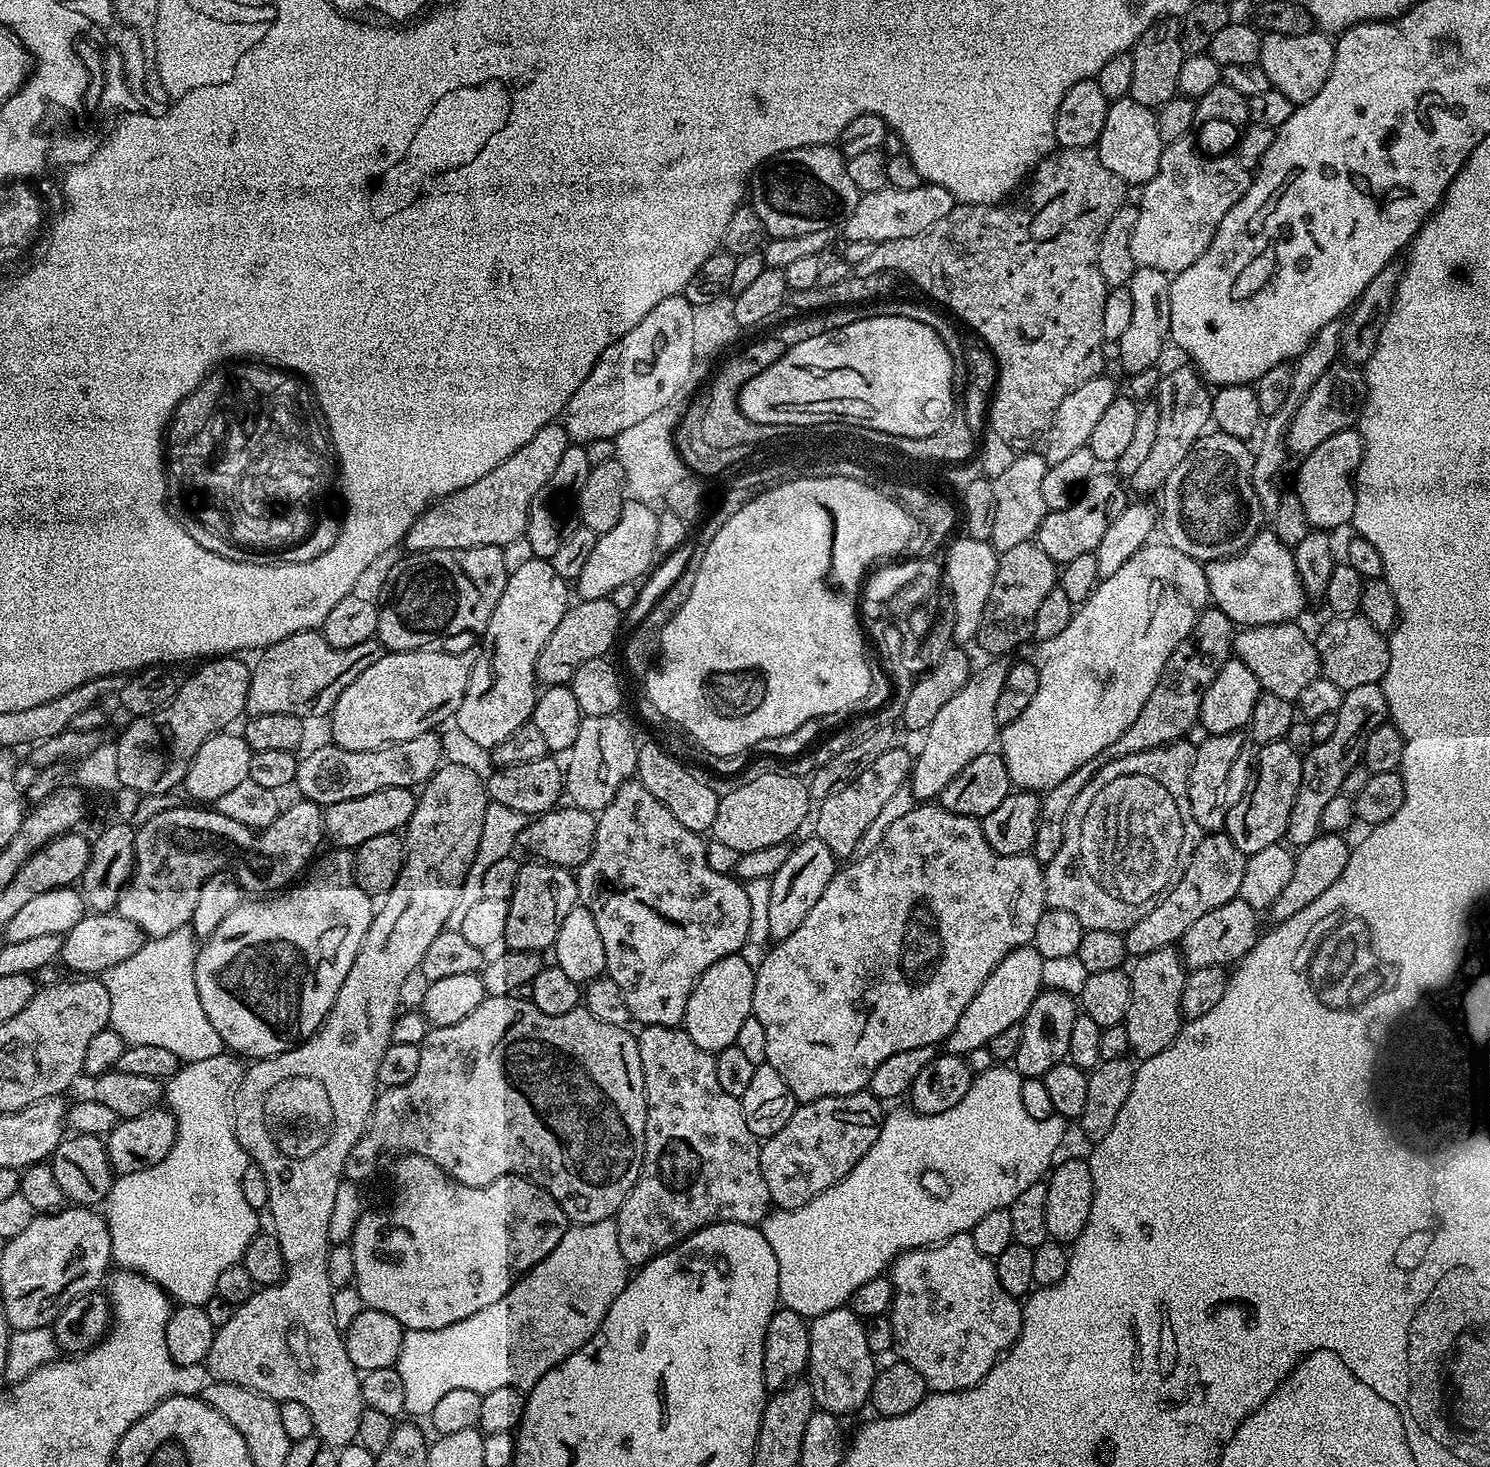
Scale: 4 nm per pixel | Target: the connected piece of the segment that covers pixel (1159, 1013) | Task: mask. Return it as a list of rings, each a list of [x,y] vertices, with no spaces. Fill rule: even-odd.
[[[1175,947],[1150,950],[1150,954],[1135,957],[1131,964],[1132,997],[1128,1017],[1123,1024],[1126,1026],[1126,1034],[1130,1034],[1131,1055],[1145,1060],[1154,1054],[1162,1054],[1162,1050],[1174,1042],[1181,1030],[1180,1003],[1186,965]]]

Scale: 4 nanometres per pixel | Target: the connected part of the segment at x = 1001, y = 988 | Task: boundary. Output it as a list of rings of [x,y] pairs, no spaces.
[[[1031,946],[1015,948],[1010,954],[1006,954],[1006,958],[1002,958],[1002,962],[994,966],[990,978],[982,982],[970,1006],[962,1010],[958,1026],[954,1026],[954,1030],[948,1035],[947,1051],[954,1056],[967,1057],[970,1050],[987,1048],[995,1036],[1002,1034],[1002,1030],[1020,1024],[1026,1010],[1030,1010],[1030,1002],[1034,1002],[1034,998],[1038,998],[1038,994],[1045,987],[1042,978],[1043,962],[1042,954],[1038,954],[1038,950]]]

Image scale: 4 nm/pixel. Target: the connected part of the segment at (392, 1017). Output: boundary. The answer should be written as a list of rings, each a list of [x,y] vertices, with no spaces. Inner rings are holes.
[[[445,762],[422,785],[416,797],[416,809],[413,812],[413,816],[409,819],[407,828],[403,829],[402,832],[404,841],[404,865],[402,870],[398,874],[392,889],[384,893],[378,907],[373,911],[370,926],[362,938],[362,946],[354,958],[354,966],[350,966],[350,974],[346,974],[346,978],[338,990],[338,998],[334,998],[334,1006],[330,1006],[328,1016],[320,1023],[319,1030],[309,1040],[302,1041],[296,1048],[286,1050],[277,1056],[260,1058],[255,1062],[249,1063],[244,1075],[240,1077],[240,1083],[237,1084],[236,1091],[230,1101],[232,1128],[236,1131],[238,1142],[242,1146],[242,1150],[247,1152],[249,1161],[257,1164],[262,1170],[262,1174],[266,1174],[266,1182],[270,1186],[270,1198],[268,1199],[266,1212],[267,1215],[272,1215],[270,1228],[278,1238],[278,1246],[282,1246],[284,1277],[276,1284],[269,1284],[253,1292],[252,1297],[245,1304],[235,1305],[230,1322],[226,1322],[226,1326],[217,1328],[216,1337],[210,1346],[210,1354],[206,1361],[208,1375],[212,1380],[221,1380],[222,1382],[230,1382],[238,1386],[246,1386],[250,1390],[261,1392],[262,1395],[268,1396],[271,1400],[277,1402],[281,1400],[302,1402],[302,1406],[306,1406],[310,1410],[310,1418],[314,1418],[315,1435],[319,1436],[321,1440],[325,1440],[331,1448],[337,1450],[355,1441],[358,1434],[358,1418],[362,1418],[365,1406],[364,1399],[360,1393],[361,1373],[356,1371],[354,1362],[350,1362],[350,1354],[346,1354],[342,1330],[338,1326],[334,1326],[334,1306],[332,1305],[332,1293],[334,1290],[330,1286],[330,1278],[326,1274],[326,1254],[330,1247],[328,1239],[330,1214],[334,1214],[334,1198],[338,1194],[340,1181],[345,1179],[346,1154],[350,1154],[350,1150],[362,1138],[362,1134],[366,1131],[372,1115],[372,1108],[376,1104],[378,1095],[376,1082],[378,1078],[378,1062],[382,1062],[382,1054],[386,1054],[392,1039],[392,1024],[396,1020],[398,1009],[401,1007],[401,1005],[399,1006],[400,987],[407,982],[408,975],[411,972],[415,973],[419,969],[422,958],[426,954],[427,948],[430,947],[430,942],[434,942],[434,938],[438,938],[438,934],[445,931],[445,924],[450,912],[459,900],[459,892],[461,886],[463,886],[463,880],[466,878],[467,871],[470,870],[471,863],[474,862],[475,854],[478,852],[483,818],[486,816],[488,804],[489,799],[485,777],[483,775],[480,777],[468,764]]]

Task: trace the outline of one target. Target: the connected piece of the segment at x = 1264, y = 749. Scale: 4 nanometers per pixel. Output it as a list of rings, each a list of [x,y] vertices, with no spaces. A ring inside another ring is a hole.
[[[1285,739],[1259,745],[1248,789],[1232,807],[1223,826],[1223,831],[1228,833],[1234,846],[1238,846],[1238,850],[1242,850],[1245,856],[1258,854],[1258,850],[1266,850],[1266,846],[1274,846],[1285,839],[1290,810],[1301,782],[1302,756],[1292,750]]]

